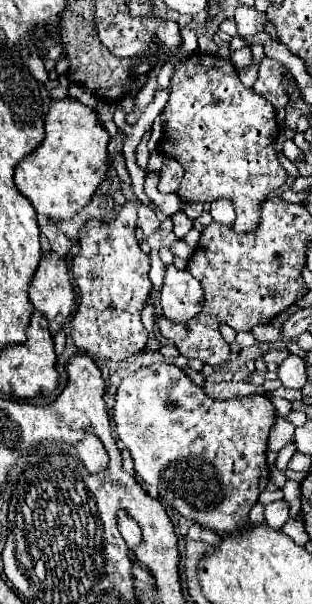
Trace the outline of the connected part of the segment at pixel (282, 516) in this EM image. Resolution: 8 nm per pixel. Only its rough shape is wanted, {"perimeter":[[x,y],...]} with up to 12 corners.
{"perimeter":[[284,499],[266,505],[266,523],[280,529],[290,509]]}

